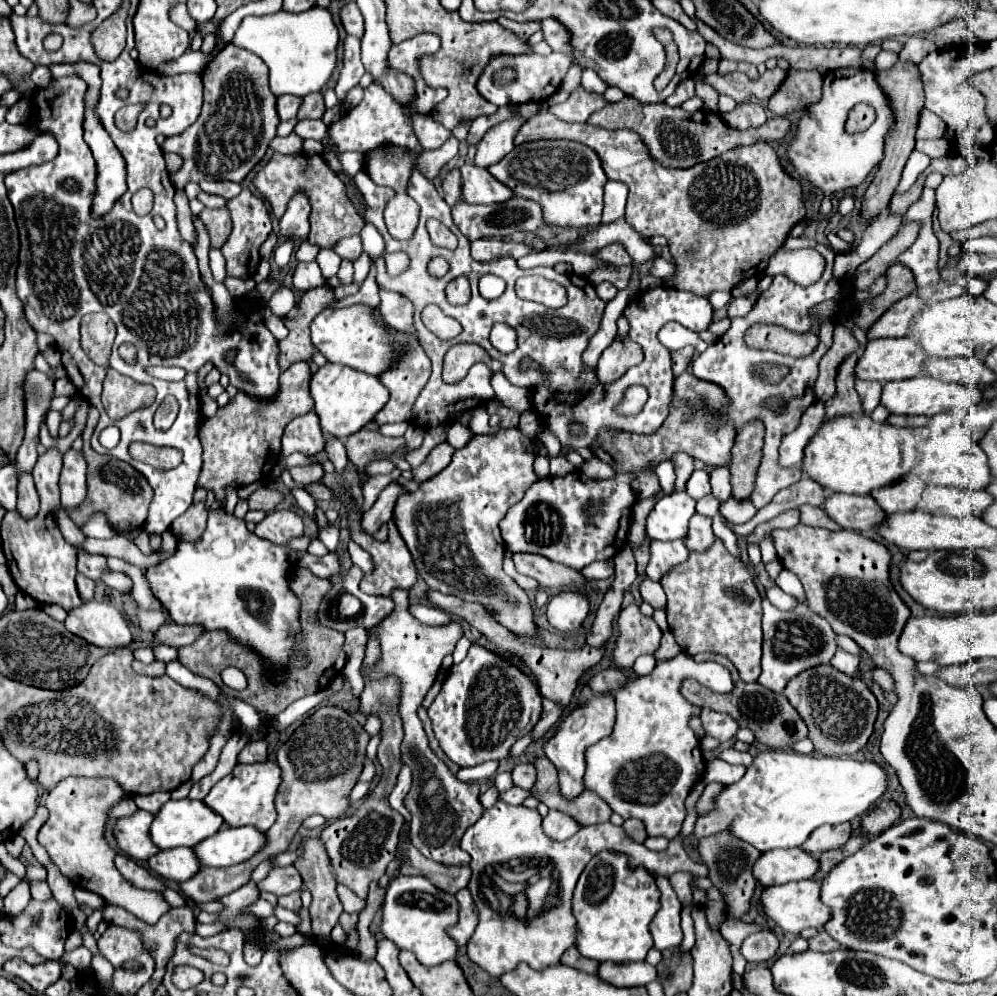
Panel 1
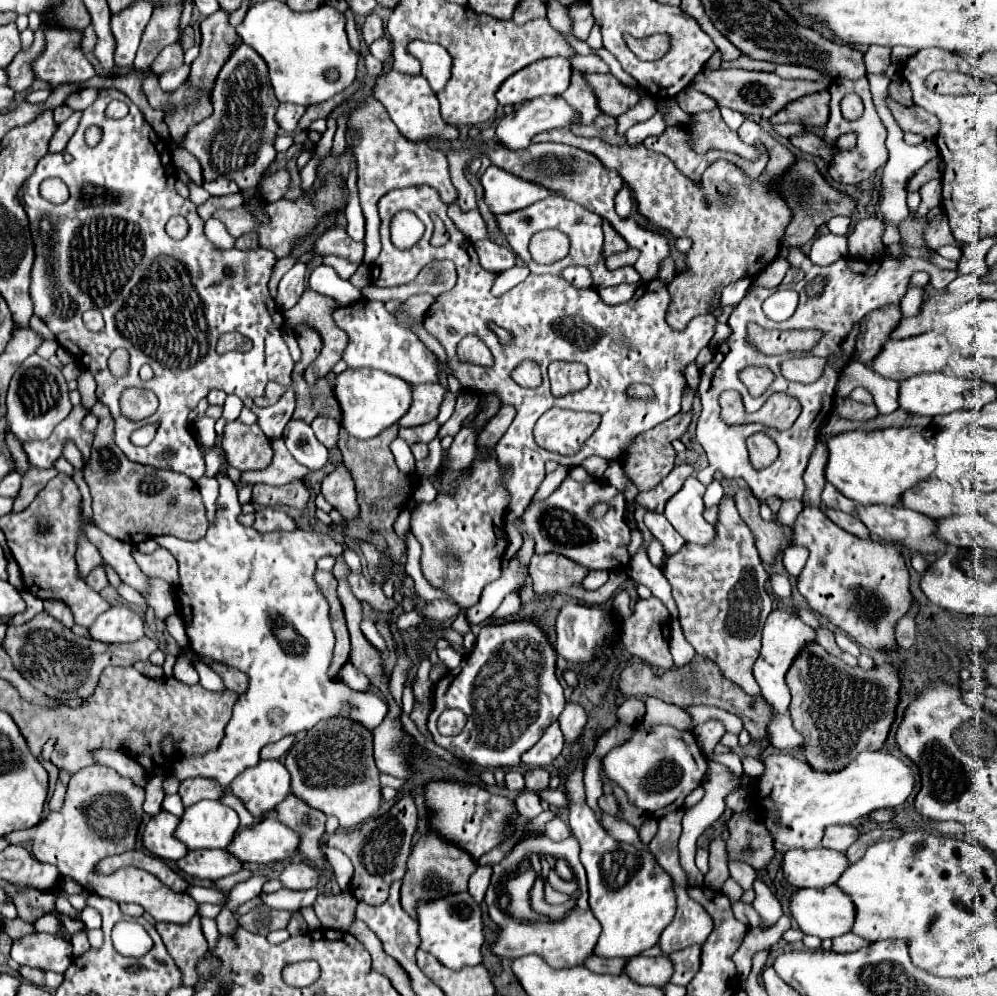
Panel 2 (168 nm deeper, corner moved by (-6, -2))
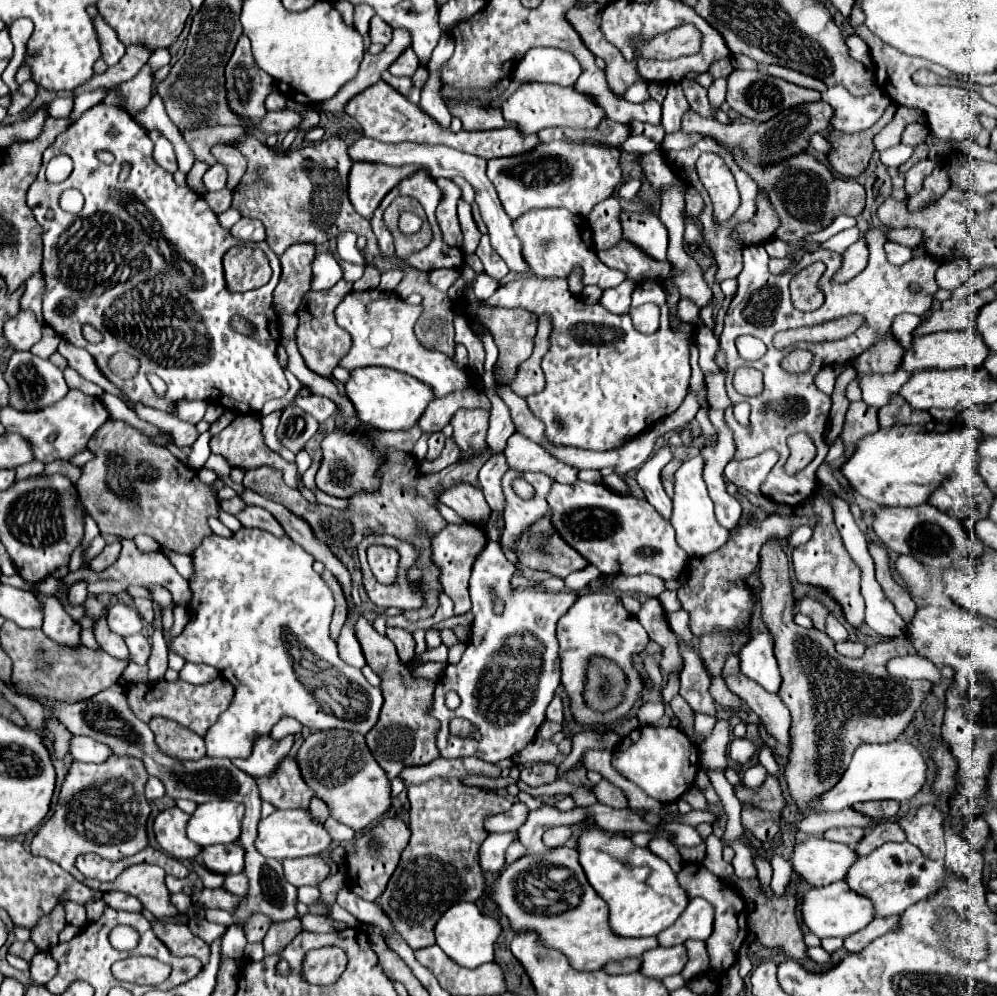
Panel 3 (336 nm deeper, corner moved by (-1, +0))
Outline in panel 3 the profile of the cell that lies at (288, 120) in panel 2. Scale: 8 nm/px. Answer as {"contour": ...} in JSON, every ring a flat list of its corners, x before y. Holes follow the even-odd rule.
{"contour":[[274,90,272,94,268,94,268,98,266,98,266,110,284,110,284,108,286,108,286,98,278,90]]}

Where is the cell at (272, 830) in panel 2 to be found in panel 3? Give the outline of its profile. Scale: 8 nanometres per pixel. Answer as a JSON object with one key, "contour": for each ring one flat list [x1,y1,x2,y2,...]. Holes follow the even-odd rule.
{"contour":[[276,810,268,818,262,818,258,824,258,838,256,848,262,856,284,860,284,858,298,858,298,856,316,856,322,854,332,846,332,838,326,832,324,824,314,820,310,810]]}

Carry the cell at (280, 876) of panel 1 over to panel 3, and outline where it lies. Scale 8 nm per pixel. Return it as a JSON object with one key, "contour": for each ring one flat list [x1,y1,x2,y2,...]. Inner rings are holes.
{"contour":[[322,856,284,860,282,866,284,866,286,880,294,884,296,888,298,886,318,886,330,874,330,866]]}

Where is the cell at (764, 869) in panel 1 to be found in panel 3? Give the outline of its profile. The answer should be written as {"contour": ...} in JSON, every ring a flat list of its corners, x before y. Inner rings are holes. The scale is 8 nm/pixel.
{"contour":[[812,838,794,848,792,870,808,884,832,884,844,880,856,860,854,848,824,838]]}

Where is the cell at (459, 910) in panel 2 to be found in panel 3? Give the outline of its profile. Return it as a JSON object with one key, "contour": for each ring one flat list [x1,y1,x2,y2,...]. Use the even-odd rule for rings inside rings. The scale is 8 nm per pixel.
{"contour":[[472,902,454,904,436,924,436,944,450,954,450,958,466,968,478,968,486,962,494,960,494,944,502,934,502,926,498,920,482,914]]}

